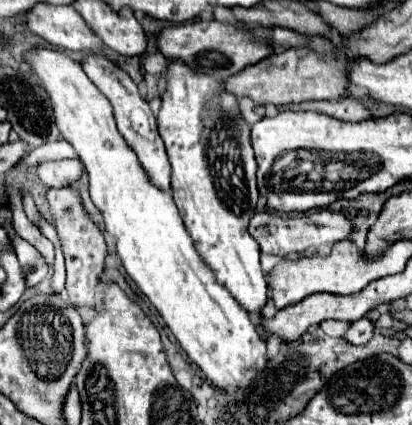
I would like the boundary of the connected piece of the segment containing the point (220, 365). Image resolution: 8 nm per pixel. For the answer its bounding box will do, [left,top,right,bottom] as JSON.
[25,48,269,390]

